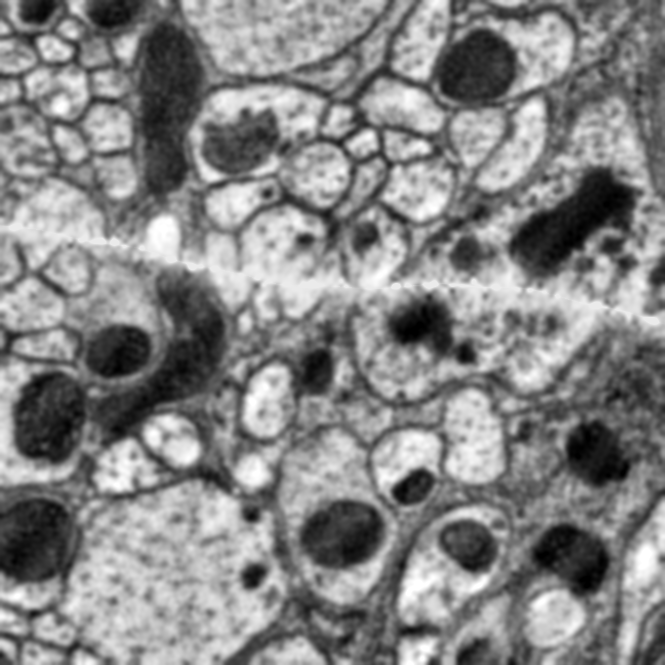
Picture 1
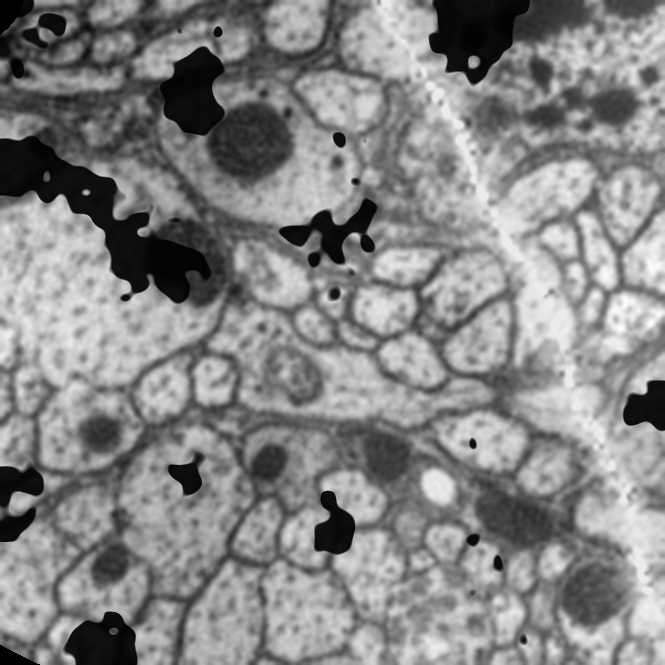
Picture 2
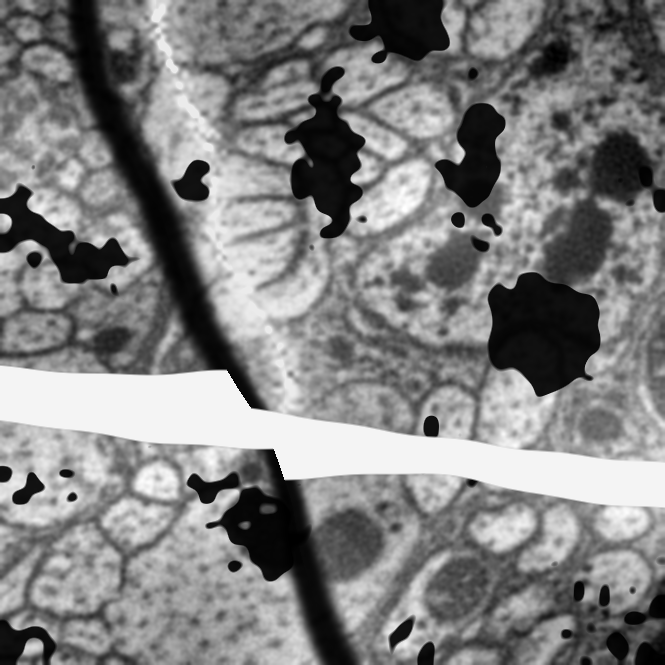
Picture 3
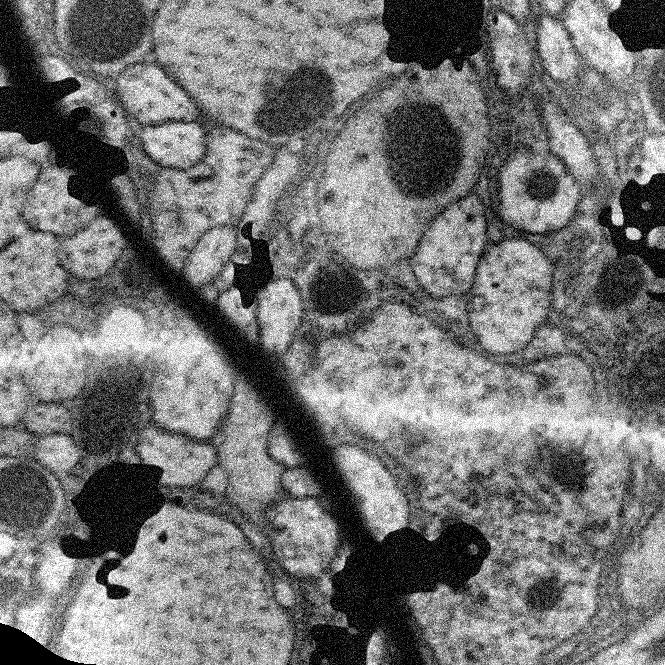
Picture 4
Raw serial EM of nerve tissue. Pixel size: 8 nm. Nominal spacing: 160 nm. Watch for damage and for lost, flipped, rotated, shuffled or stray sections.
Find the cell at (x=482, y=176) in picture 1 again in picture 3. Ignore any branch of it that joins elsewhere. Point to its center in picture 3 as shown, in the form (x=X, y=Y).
(x=402, y=188)

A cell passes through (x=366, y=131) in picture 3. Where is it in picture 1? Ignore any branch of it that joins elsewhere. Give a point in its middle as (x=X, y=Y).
(x=386, y=102)

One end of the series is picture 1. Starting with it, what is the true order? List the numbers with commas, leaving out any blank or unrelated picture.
1, 4, 2, 3

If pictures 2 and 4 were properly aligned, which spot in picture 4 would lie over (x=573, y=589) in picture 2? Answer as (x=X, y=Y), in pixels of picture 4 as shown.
(x=29, y=472)

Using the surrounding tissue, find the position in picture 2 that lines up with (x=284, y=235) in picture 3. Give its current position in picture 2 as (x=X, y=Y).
(x=481, y=290)

